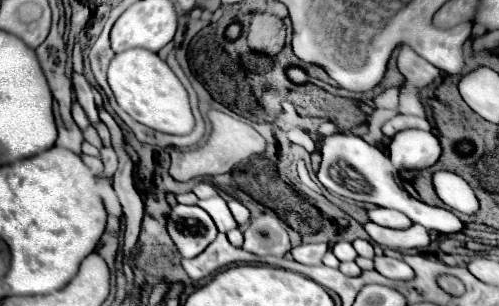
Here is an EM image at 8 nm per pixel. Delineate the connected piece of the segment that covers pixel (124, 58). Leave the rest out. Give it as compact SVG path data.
M133 48L125 50L121 54L115 54L115 58L109 64L107 70L109 86L117 98L117 104L137 122L165 132L165 134L189 134L195 128L195 118L189 106L189 96L179 78L173 74L173 70L167 66L165 60L161 60L155 52Z

